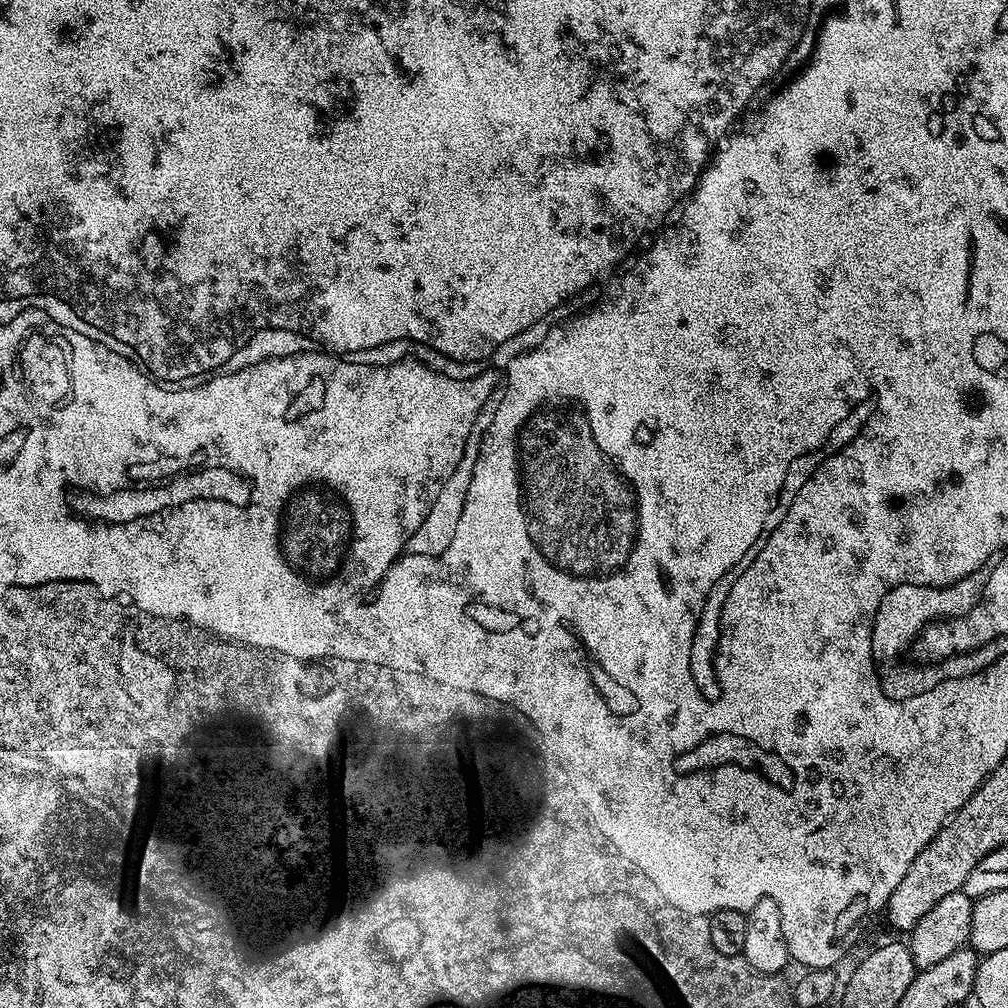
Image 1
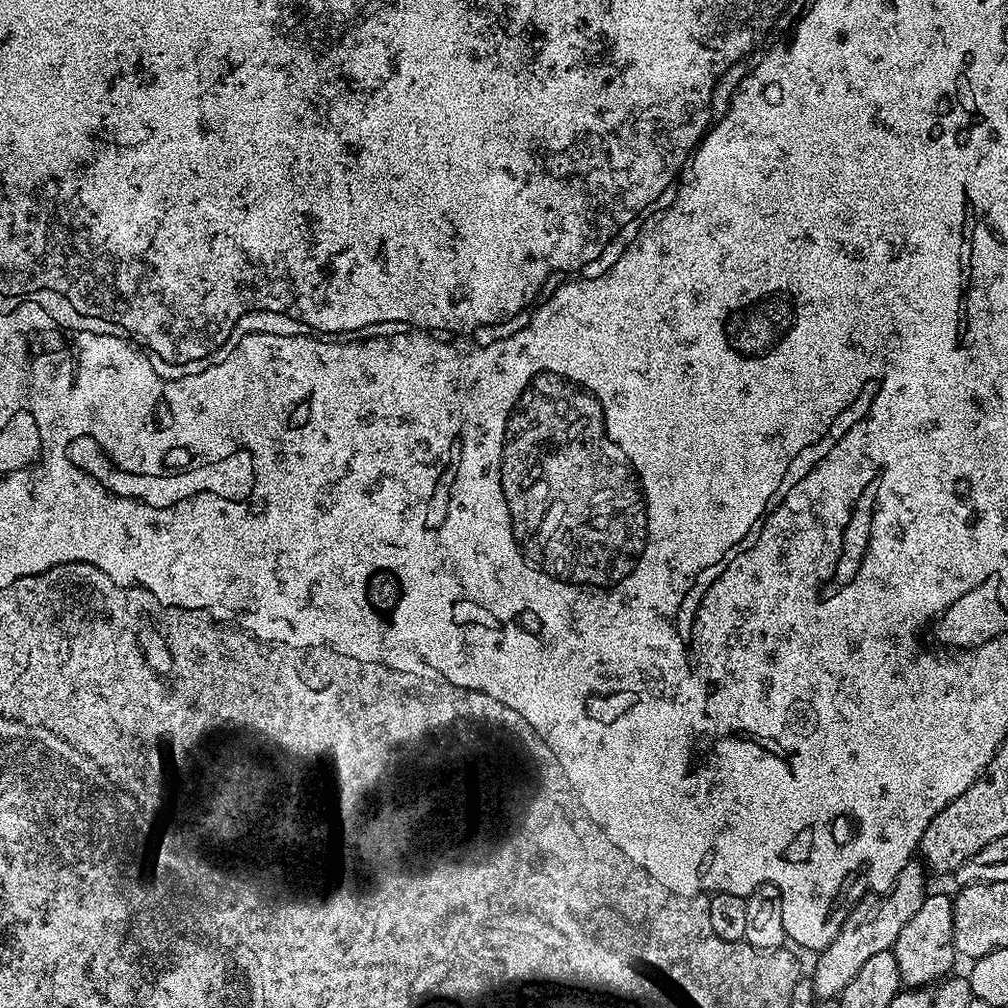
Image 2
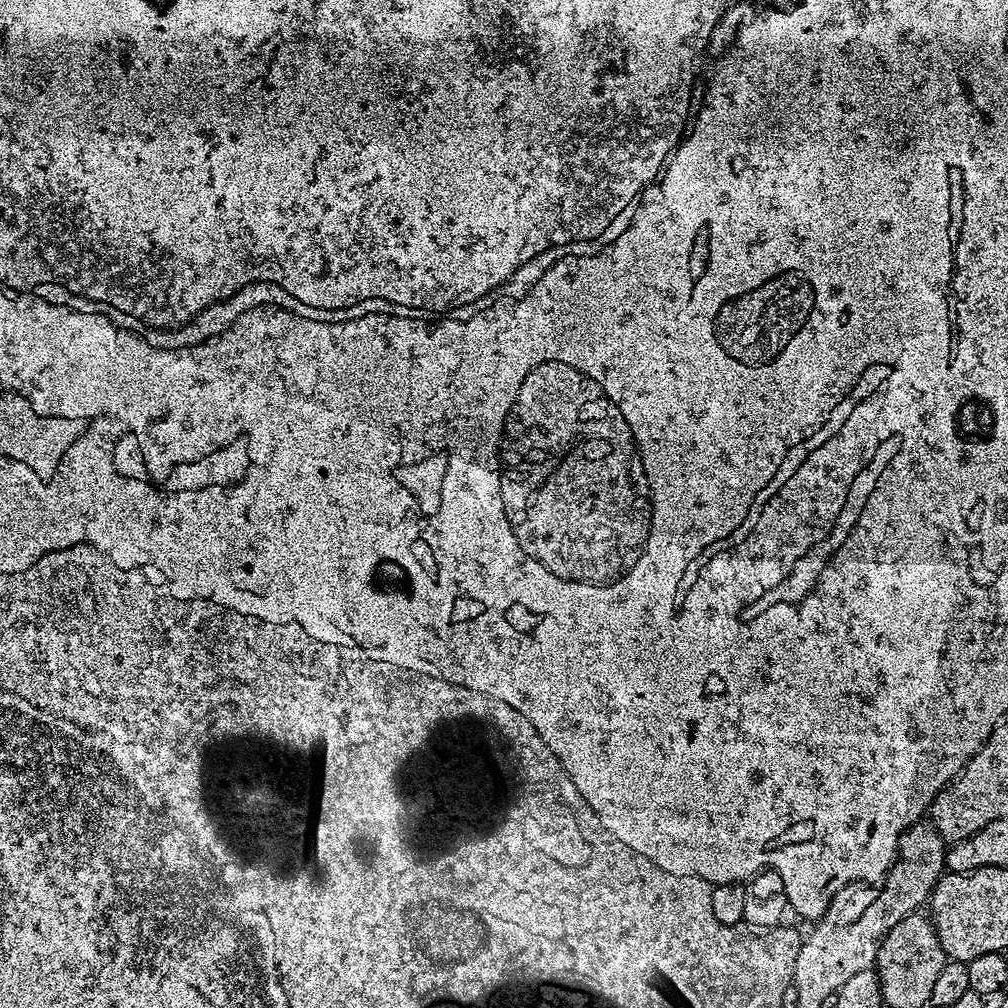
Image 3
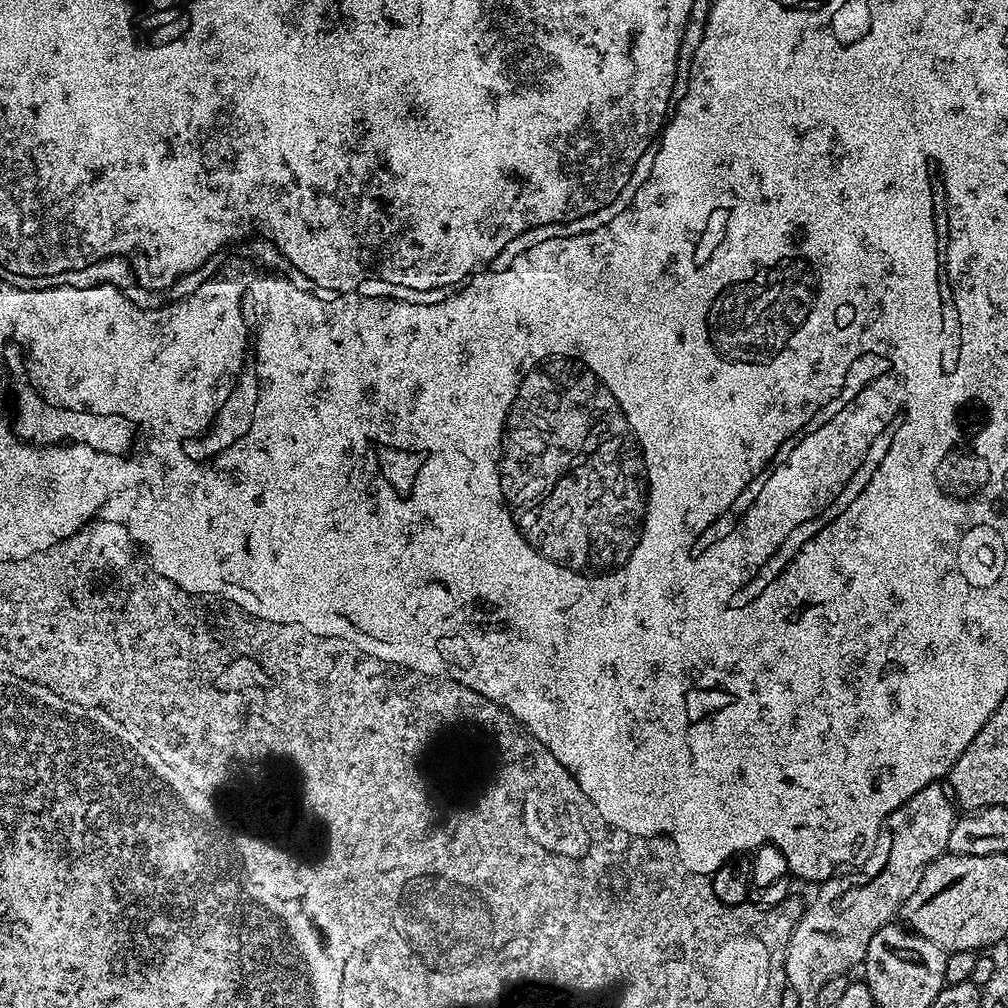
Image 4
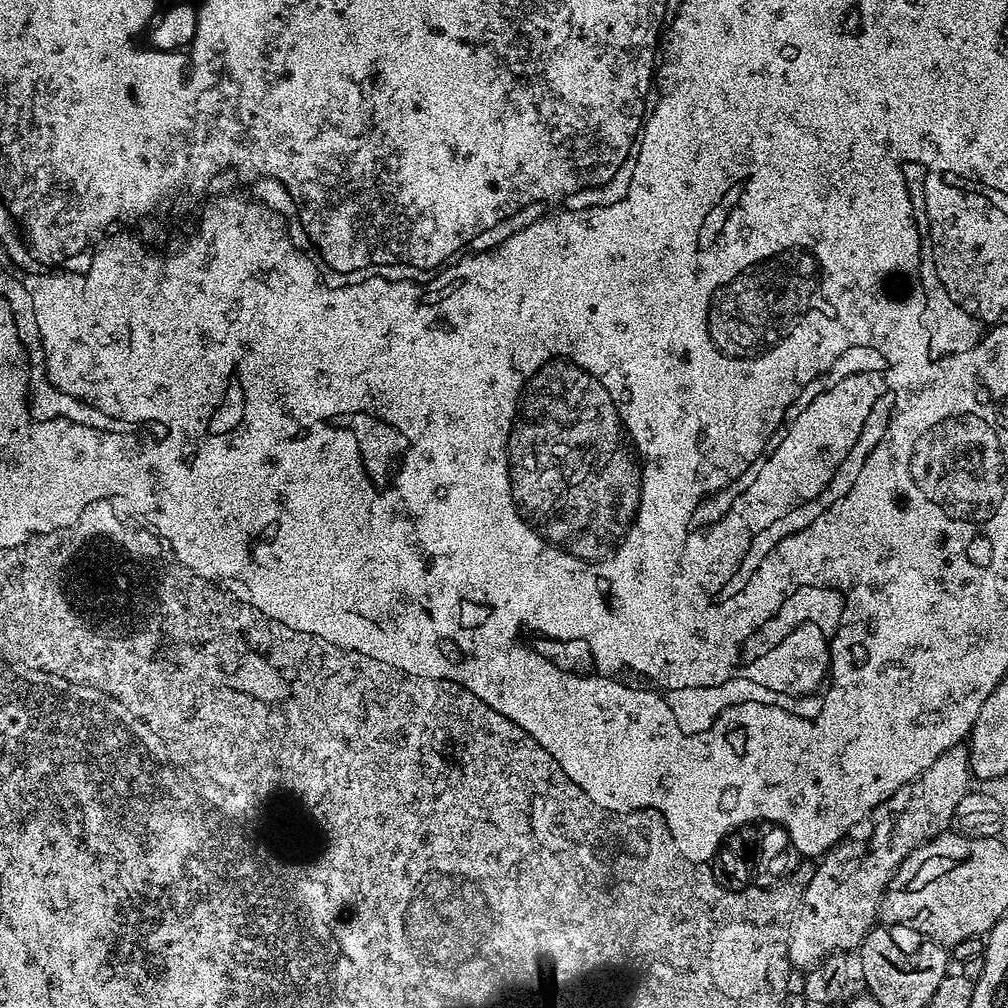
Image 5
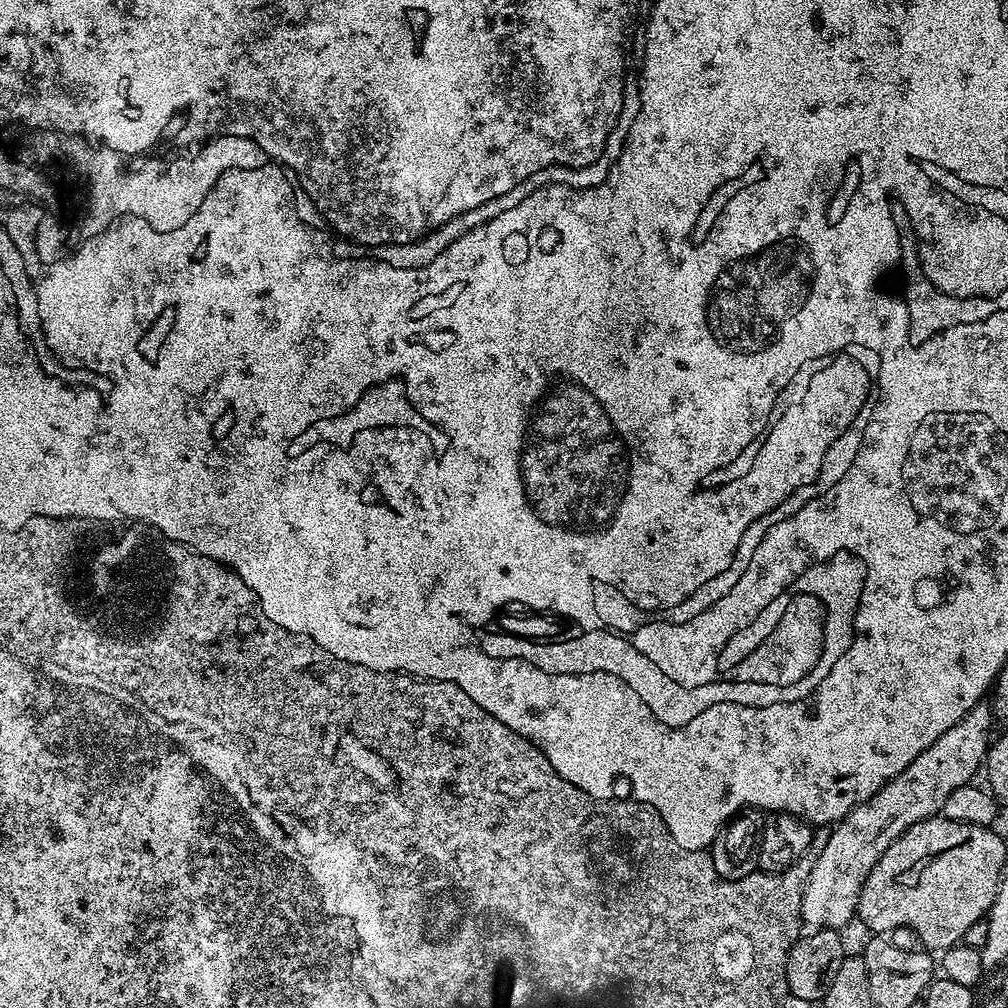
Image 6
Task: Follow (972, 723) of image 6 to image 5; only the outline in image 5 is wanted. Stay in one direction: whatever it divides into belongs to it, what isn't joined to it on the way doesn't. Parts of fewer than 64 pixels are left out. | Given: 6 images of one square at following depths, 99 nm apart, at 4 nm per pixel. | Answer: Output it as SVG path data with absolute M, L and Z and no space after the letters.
M957 746L943 752L918 778L904 784L870 813L870 852L861 860L844 861L843 847L827 853L814 868L794 914L788 939L788 962L793 969L815 969L836 953L859 949L864 935L872 931L880 915L880 900L898 866L916 848L949 831L958 802L970 791L974 777L968 766L968 749Z

